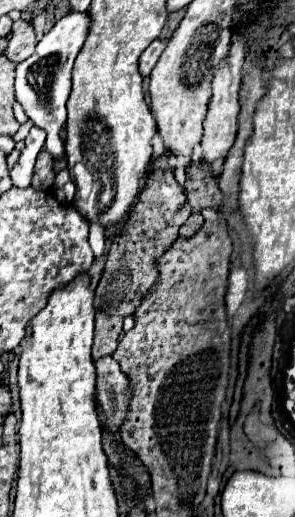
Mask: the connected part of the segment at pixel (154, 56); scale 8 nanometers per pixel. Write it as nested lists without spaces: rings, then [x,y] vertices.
[[[157,38],[157,40],[153,40],[153,42],[143,50],[143,54],[141,54],[141,58],[139,58],[139,72],[141,72],[141,76],[149,76],[151,68],[153,68],[153,66],[157,64],[157,60],[159,60],[163,48],[165,48],[165,42]]]

